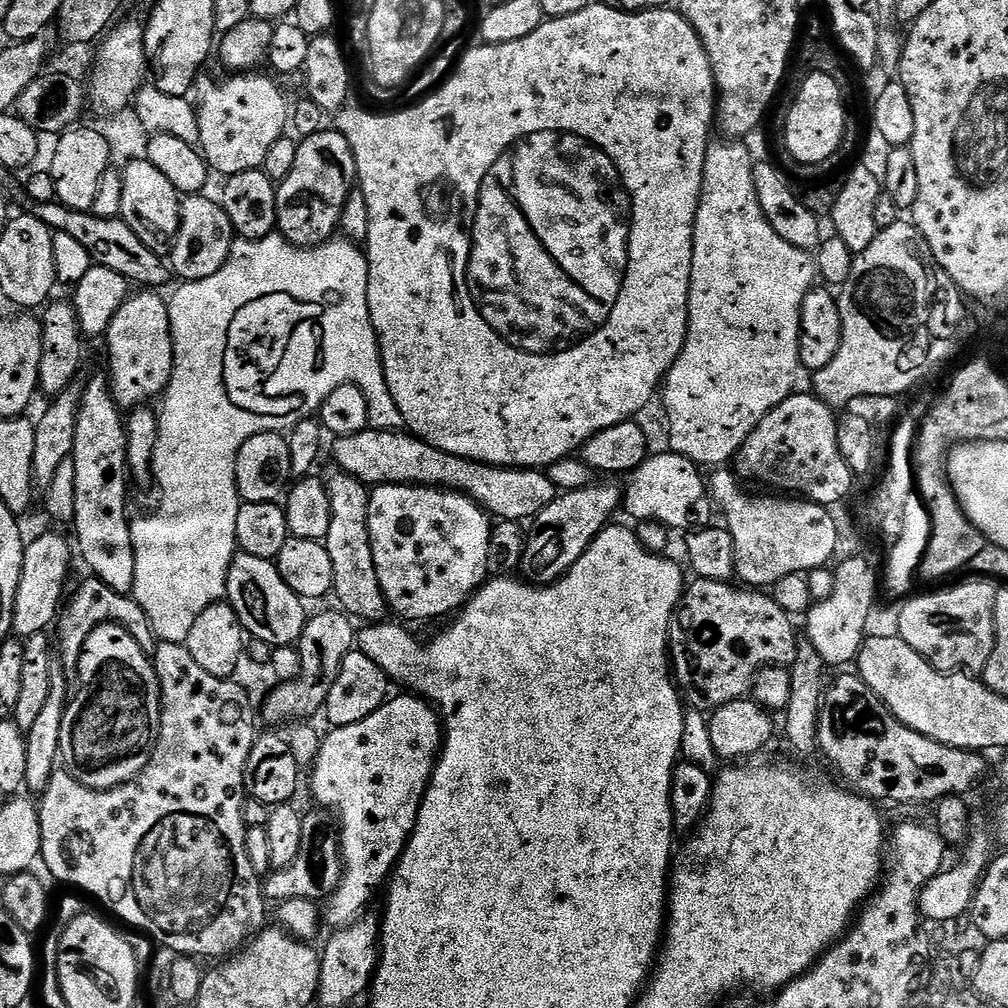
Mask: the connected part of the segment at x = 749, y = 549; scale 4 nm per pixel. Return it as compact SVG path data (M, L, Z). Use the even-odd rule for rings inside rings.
M718 468L713 472L715 473L712 476L710 474L708 478L710 498L713 505L726 517L724 524L731 534L733 542L734 573L737 579L740 578L746 583L743 585L750 588L763 588L762 586L770 588L784 577L819 571L833 561L836 527L825 505L816 504L803 498L750 496L740 486L739 477L731 469Z

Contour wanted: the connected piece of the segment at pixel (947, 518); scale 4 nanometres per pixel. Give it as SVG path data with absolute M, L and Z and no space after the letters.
M943 475L937 480L928 480L928 488L923 488L919 494L929 514L929 522L932 527L928 548L919 566L919 579L940 580L943 576L964 572L971 559L981 554L986 547L984 535L966 519L956 497L952 495L952 487L948 485Z

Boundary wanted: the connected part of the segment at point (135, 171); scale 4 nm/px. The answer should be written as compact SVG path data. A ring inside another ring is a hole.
M147 158L140 160L132 160L125 163L122 168L122 210L119 219L126 222L126 226L130 226L130 230L134 230L134 234L138 234L138 238L142 238L142 242L146 246L150 246L150 250L164 254L171 249L172 243L176 240L176 235L180 229L180 205L182 203L182 194L172 185L161 172L157 170Z

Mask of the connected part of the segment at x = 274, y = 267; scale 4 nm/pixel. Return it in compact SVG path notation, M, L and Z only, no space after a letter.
M273 234L261 240L233 239L230 258L226 258L226 266L218 270L218 274L210 274L210 278L189 280L181 283L180 289L167 301L172 327L172 345L174 346L174 367L168 387L162 393L164 409L159 409L159 428L157 446L153 454L152 474L155 487L160 487L160 505L153 516L144 516L141 520L133 519L132 545L134 546L134 586L131 597L142 606L148 619L147 627L157 636L157 641L165 644L184 644L190 634L194 622L198 622L198 614L202 614L210 606L221 603L228 594L228 571L230 562L236 557L236 527L238 526L238 510L242 503L240 492L236 489L236 463L238 454L250 438L267 432L287 433L304 419L319 413L326 398L338 386L353 384L366 394L368 403L368 422L377 432L394 432L404 428L404 419L394 402L394 394L390 394L390 386L384 381L384 367L380 357L380 343L370 318L368 305L368 257L360 252L355 243L343 238L327 240L316 248L295 248L283 236Z

